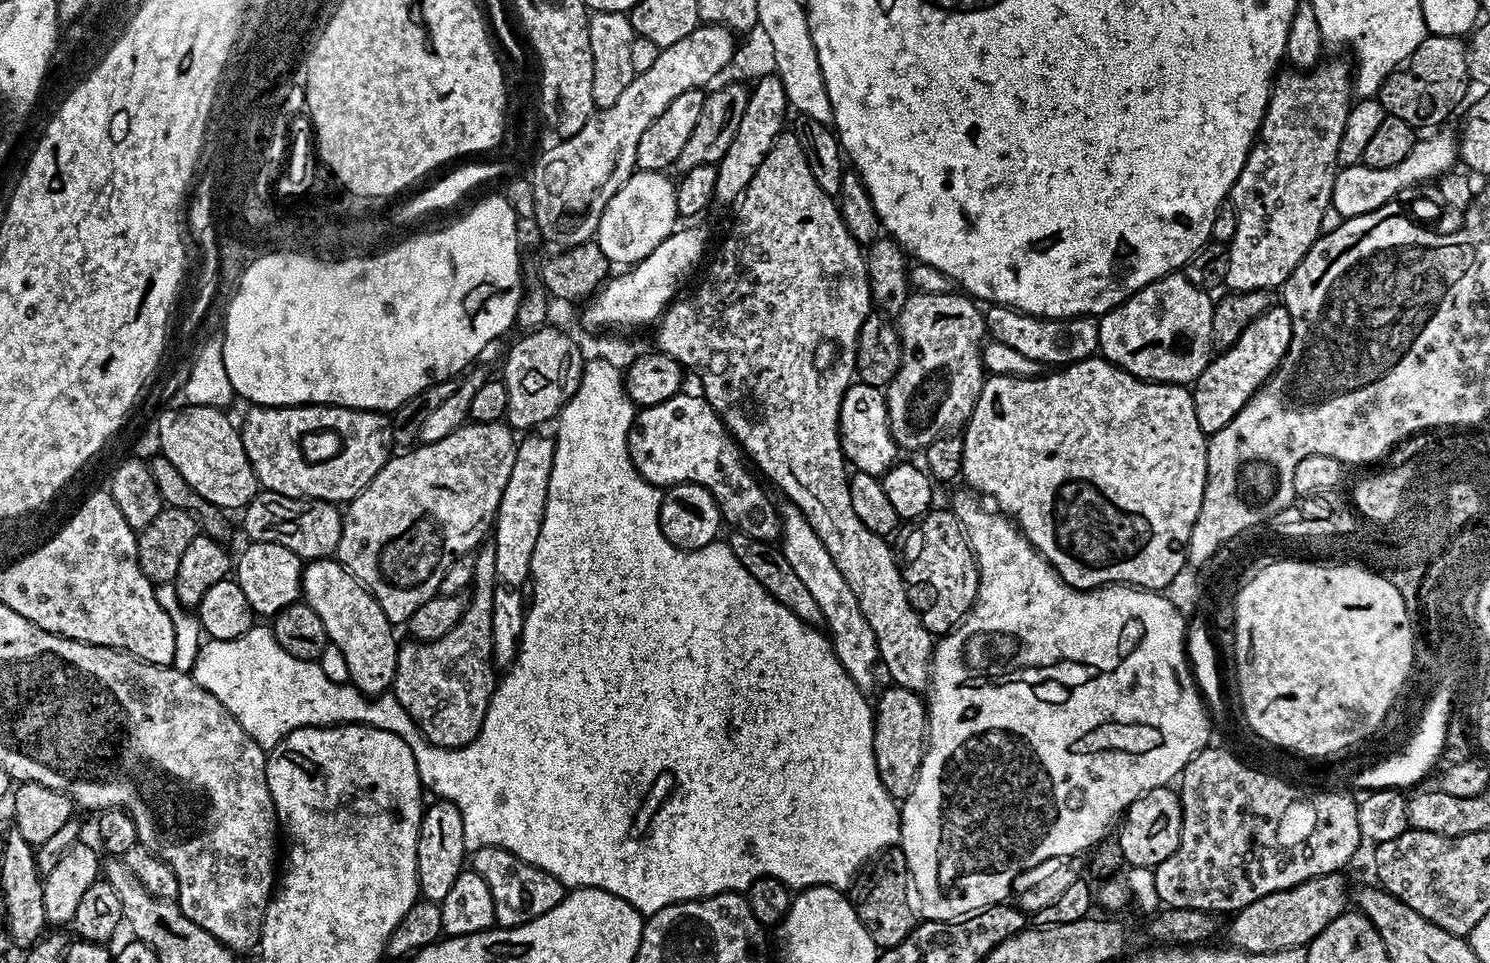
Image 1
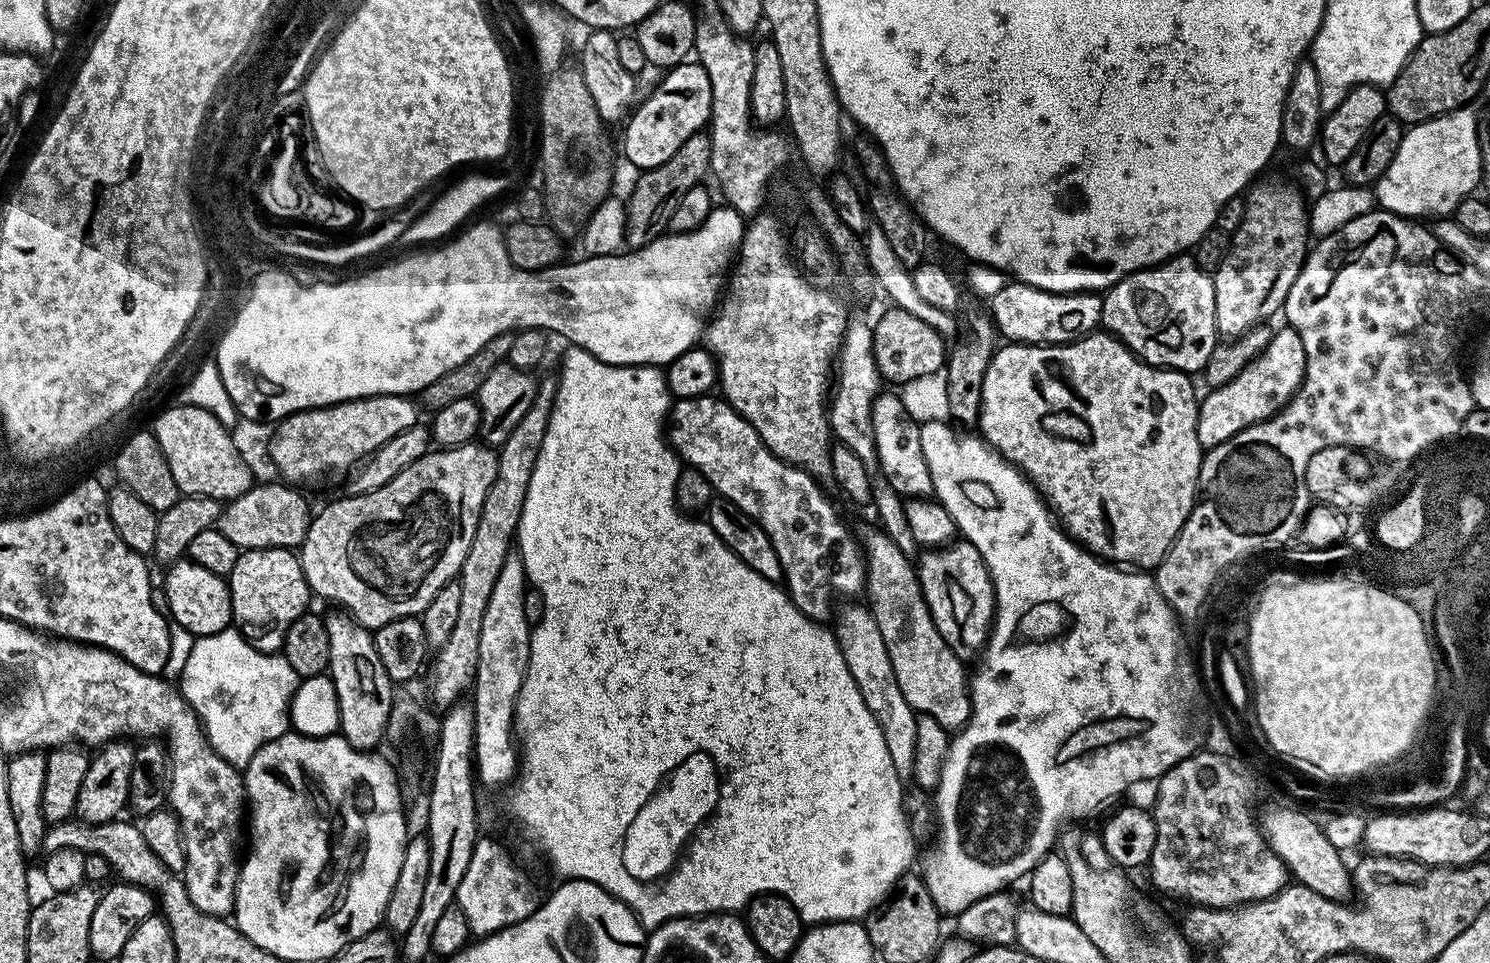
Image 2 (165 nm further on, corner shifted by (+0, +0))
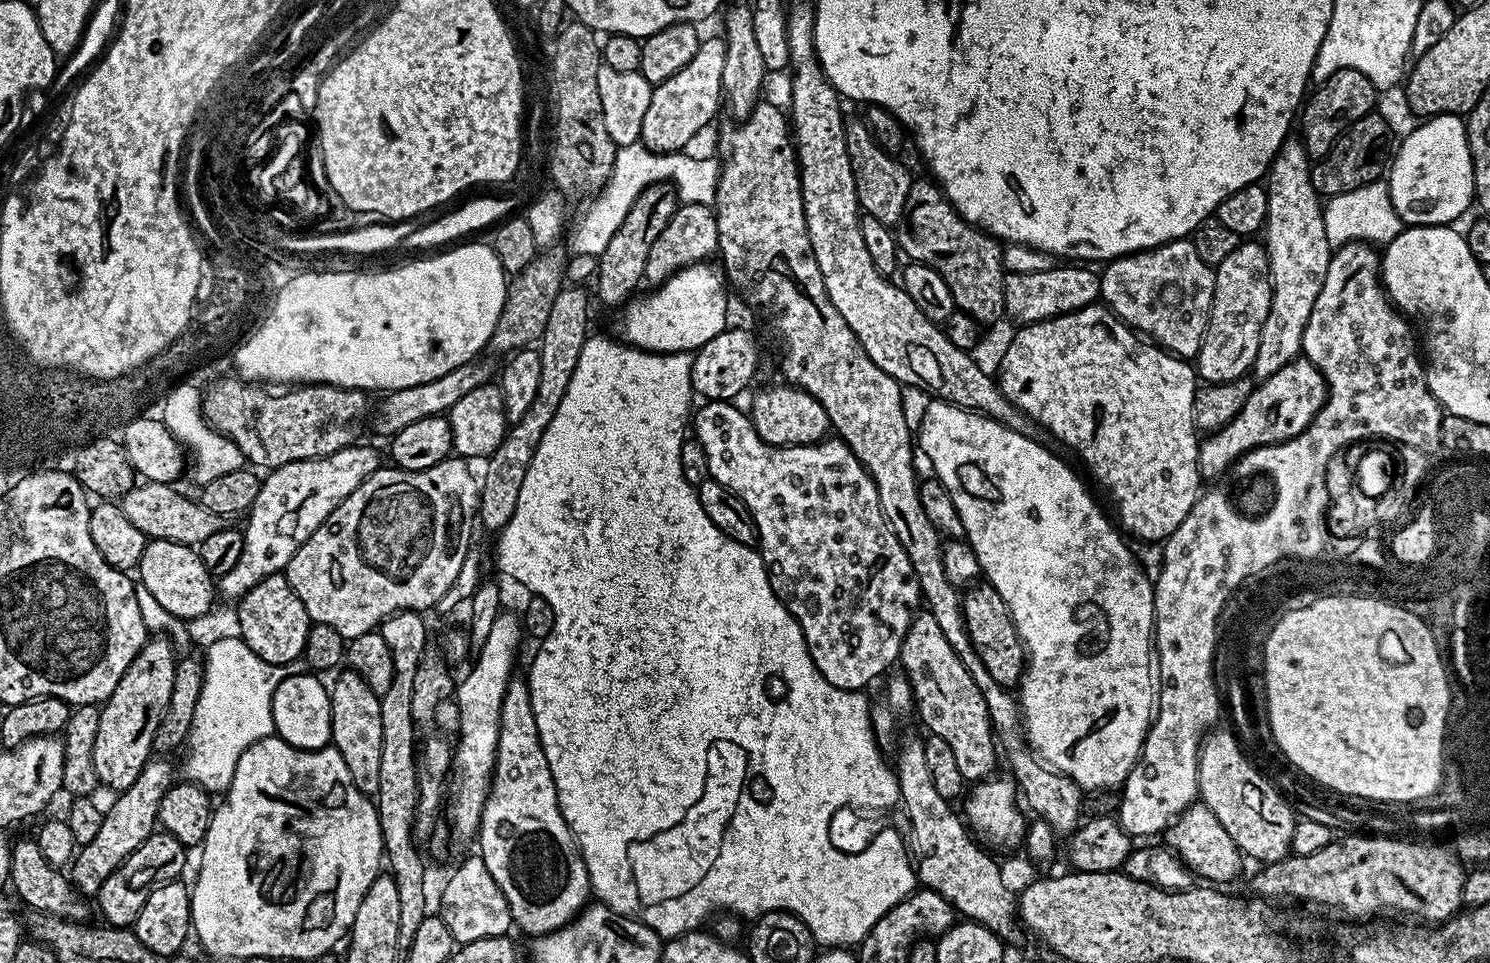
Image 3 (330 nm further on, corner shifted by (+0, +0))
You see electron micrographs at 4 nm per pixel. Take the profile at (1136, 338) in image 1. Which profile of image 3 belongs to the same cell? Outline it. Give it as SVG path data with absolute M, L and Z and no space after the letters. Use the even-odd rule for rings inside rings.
M1185 238L1107 261L1100 272L1100 300L1122 323L1143 334L1164 351L1181 358L1194 358L1200 352L1202 338L1208 328L1208 313L1212 311L1215 285L1215 271L1202 262L1202 258L1198 258L1198 250L1194 250L1191 239Z

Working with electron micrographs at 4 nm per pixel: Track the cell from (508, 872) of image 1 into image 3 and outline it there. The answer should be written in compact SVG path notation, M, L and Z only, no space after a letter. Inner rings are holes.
M472 854L469 860L462 861L453 870L452 877L445 882L438 912L443 916L446 926L450 926L450 934L457 945L478 942L478 938L509 935L514 924L506 894L502 894L490 870L486 870L486 862L476 854Z

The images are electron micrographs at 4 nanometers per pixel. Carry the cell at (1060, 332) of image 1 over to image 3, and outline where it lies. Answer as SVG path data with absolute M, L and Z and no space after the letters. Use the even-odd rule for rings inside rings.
M1057 266L1039 274L1007 273L1004 277L1004 316L1013 320L1013 325L1037 324L1062 314L1082 310L1100 300L1100 272L1092 266Z

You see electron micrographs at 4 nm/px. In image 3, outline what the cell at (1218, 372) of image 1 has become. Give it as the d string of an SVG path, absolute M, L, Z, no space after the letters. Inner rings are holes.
M1303 358L1291 360L1274 374L1263 377L1253 387L1250 398L1246 398L1246 406L1238 410L1235 418L1199 441L1200 453L1196 462L1200 465L1201 477L1208 482L1215 481L1223 477L1250 450L1267 444L1280 444L1283 440L1302 434L1302 430L1310 426L1318 410L1322 410L1327 396L1328 383L1324 376L1311 362Z

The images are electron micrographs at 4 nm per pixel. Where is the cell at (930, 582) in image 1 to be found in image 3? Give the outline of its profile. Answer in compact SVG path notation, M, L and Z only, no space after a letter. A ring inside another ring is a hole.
M980 582L963 593L962 603L964 625L970 642L976 647L976 653L982 658L986 670L990 670L990 678L1005 686L1019 685L1026 667L1026 653L1018 630L1012 624L1006 602L1002 602L1002 598L992 589L991 584Z

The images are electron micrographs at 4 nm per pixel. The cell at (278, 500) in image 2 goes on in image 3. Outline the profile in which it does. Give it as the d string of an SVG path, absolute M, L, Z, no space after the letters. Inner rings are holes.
M140 482L130 489L122 498L124 513L146 538L153 540L169 540L179 544L198 546L210 538L218 530L226 526L226 518L222 514L214 514L214 510L206 510L199 499L183 496L172 484L156 484Z

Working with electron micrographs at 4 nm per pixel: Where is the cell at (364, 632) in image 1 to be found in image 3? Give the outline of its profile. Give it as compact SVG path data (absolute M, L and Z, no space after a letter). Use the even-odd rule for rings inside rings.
M344 670L339 673L333 684L330 684L332 697L332 738L331 743L342 754L342 762L350 770L354 786L363 796L372 798L377 795L378 772L382 755L382 710L380 697L366 686L366 682L357 672Z

